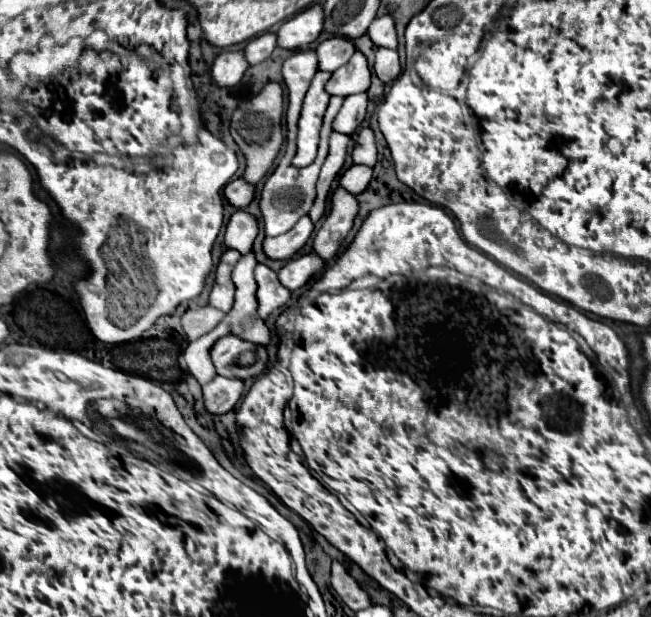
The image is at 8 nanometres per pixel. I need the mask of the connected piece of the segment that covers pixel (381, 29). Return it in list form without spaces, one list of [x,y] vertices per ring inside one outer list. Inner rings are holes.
[[[391,14],[375,18],[369,26],[369,36],[377,46],[397,50],[397,30],[395,30],[395,20]]]

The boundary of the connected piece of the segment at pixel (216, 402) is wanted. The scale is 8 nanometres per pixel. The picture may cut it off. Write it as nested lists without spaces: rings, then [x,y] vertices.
[[[215,376],[209,384],[203,386],[205,408],[211,414],[225,414],[235,408],[243,396],[243,382],[237,378]]]

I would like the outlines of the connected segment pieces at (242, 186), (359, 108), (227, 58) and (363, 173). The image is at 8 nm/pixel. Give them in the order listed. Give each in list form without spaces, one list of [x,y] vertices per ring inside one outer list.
[[[235,178],[231,180],[225,190],[223,190],[225,198],[237,206],[237,208],[247,208],[255,196],[255,184],[251,182],[243,182],[243,178]]]
[[[365,92],[345,98],[345,102],[343,102],[343,106],[341,106],[341,110],[333,122],[333,130],[341,132],[341,134],[353,134],[365,118],[367,102],[369,100],[367,100]]]
[[[229,50],[229,52],[221,52],[215,62],[213,62],[213,80],[217,82],[217,86],[235,86],[245,70],[249,68],[245,56],[241,50]]]
[[[351,166],[341,178],[341,186],[353,194],[361,194],[369,186],[371,178],[373,178],[371,166]]]

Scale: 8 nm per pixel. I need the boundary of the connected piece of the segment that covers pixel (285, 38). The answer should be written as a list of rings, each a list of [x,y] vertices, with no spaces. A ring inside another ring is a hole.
[[[311,4],[305,12],[295,14],[277,32],[277,44],[287,50],[303,50],[307,44],[315,42],[323,30],[325,12],[321,4]]]

